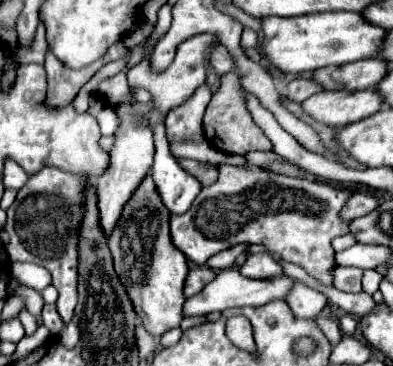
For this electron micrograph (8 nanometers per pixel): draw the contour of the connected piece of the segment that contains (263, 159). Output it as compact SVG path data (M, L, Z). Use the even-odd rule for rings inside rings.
M252 151L245 155L245 158L247 158L247 161L255 166L260 166L262 168L266 168L269 163L275 161L275 160L282 160L287 161L288 160L282 158L281 156L278 156L273 151Z

